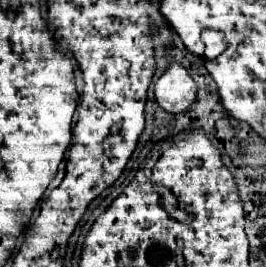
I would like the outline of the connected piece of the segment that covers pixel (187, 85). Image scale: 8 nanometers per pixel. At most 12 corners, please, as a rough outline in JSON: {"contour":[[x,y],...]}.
{"contour":[[171,63],[155,85],[167,113],[189,113],[197,85]]}

